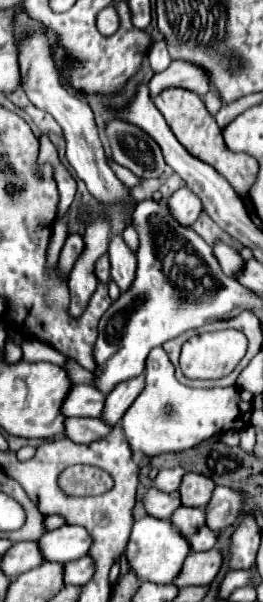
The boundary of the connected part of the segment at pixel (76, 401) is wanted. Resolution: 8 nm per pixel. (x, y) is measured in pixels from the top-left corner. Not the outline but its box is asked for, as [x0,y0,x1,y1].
[62,385,106,417]

